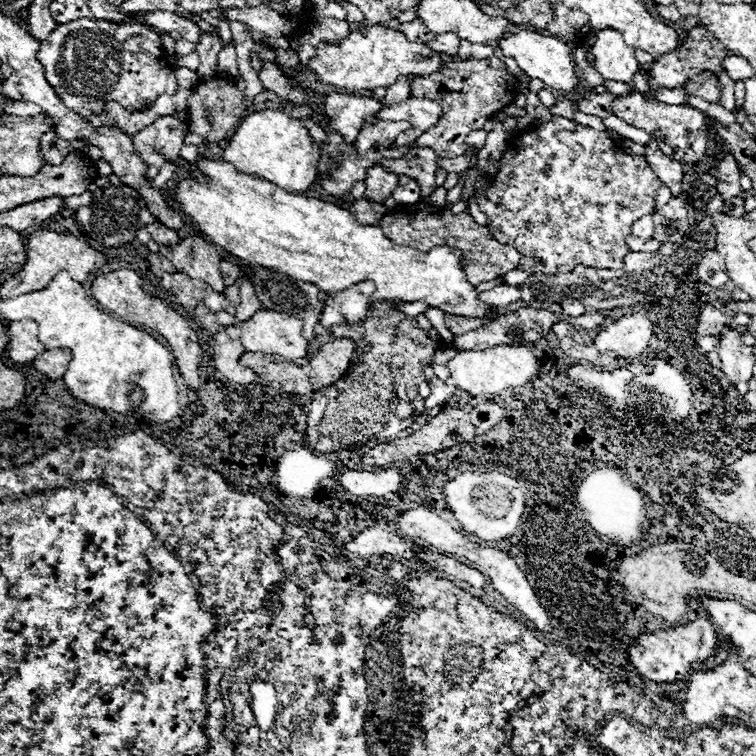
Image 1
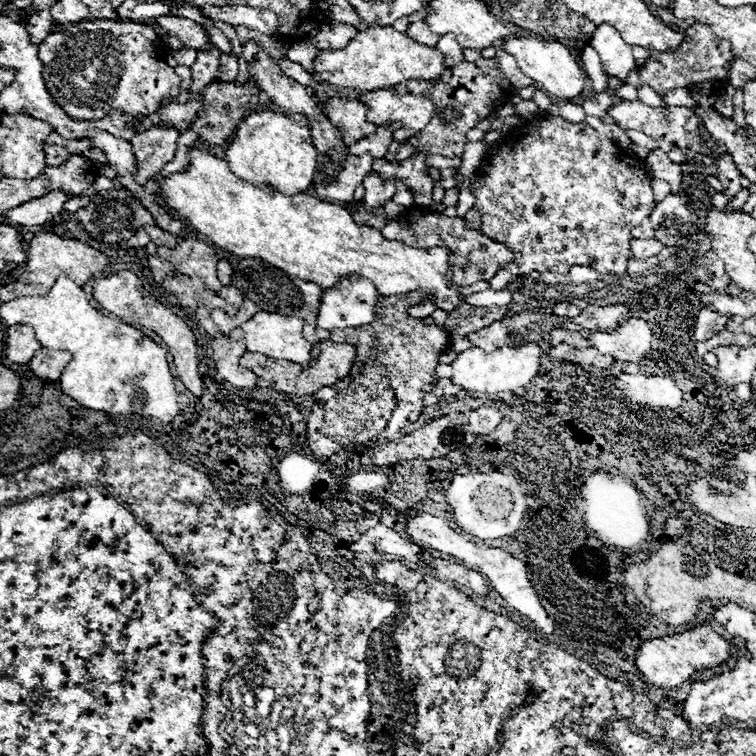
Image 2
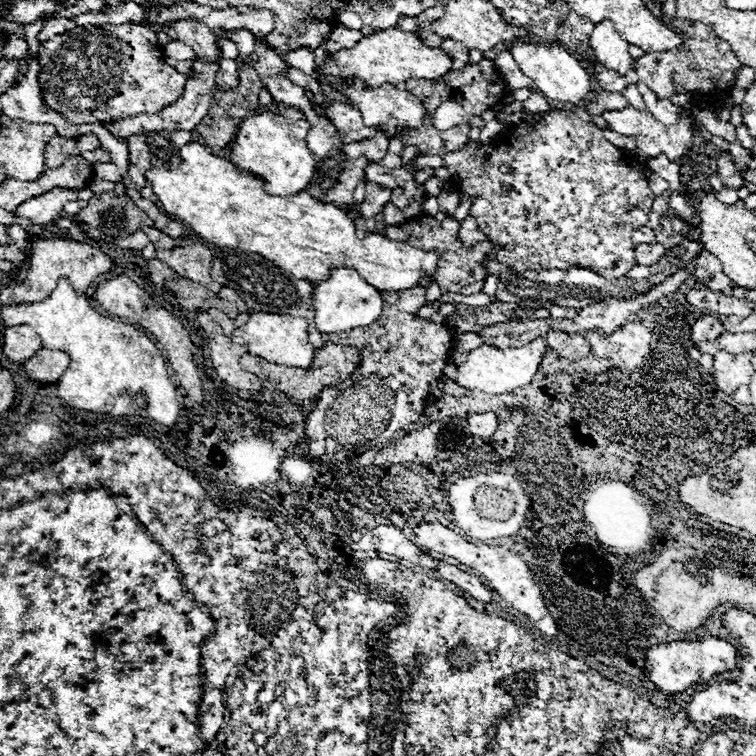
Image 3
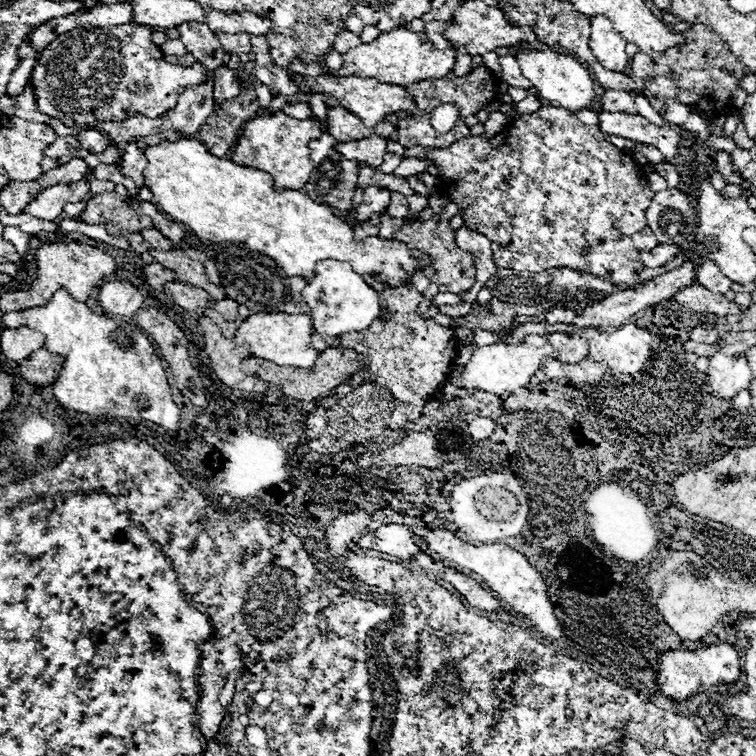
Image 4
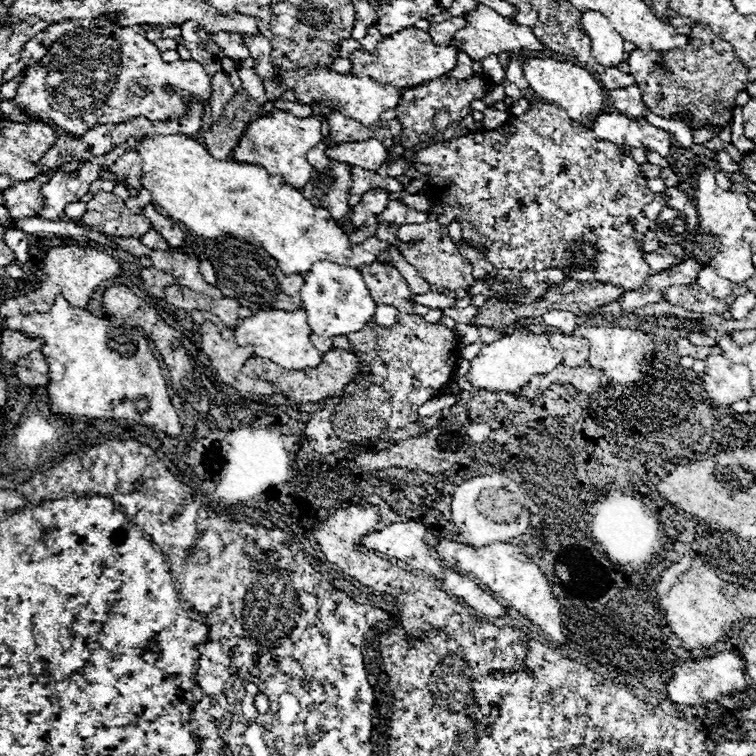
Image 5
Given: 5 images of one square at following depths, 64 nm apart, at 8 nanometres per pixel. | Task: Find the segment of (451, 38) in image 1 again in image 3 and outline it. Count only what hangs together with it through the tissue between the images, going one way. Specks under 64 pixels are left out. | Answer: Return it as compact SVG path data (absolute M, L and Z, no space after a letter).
M444 38L440 48L450 54L450 58L452 58L452 70L460 70L464 64L468 64L468 50L464 46L460 46L458 42L454 42L452 38Z

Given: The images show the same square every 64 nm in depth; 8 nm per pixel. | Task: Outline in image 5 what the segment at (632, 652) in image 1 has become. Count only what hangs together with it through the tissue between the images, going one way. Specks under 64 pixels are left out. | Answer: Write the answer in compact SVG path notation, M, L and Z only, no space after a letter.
M722 650L700 660L678 660L672 668L672 678L666 684L666 692L678 706L700 706L704 702L716 702L724 694L742 692L746 686L742 660L732 650Z

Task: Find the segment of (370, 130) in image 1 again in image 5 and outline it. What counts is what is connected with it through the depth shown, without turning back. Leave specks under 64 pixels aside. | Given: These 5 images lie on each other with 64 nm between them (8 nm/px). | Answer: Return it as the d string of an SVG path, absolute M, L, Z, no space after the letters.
M368 140L368 142L346 142L344 146L332 146L326 150L328 158L336 158L340 162L348 162L352 166L360 166L364 170L374 170L384 164L386 148L380 140Z

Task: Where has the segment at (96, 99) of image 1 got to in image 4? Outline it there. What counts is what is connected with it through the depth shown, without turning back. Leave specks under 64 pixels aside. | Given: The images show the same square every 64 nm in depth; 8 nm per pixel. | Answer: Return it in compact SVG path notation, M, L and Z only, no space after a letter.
M140 24L106 28L74 28L52 40L32 70L38 110L60 118L66 126L96 126L96 122L124 120L134 114L156 118L176 106L186 86L206 80L196 62L190 68L168 64L162 50L150 40L152 32Z

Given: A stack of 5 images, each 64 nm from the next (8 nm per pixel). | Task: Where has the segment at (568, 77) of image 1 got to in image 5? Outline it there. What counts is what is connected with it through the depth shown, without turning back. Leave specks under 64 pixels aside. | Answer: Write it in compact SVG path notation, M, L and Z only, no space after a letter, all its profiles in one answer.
M538 56L538 58L526 60L522 64L522 72L530 82L530 88L536 92L536 96L546 100L548 104L556 104L564 108L570 118L580 120L584 126L592 126L596 114L600 114L604 108L604 92L600 82L588 70L572 62L556 60L550 56Z

